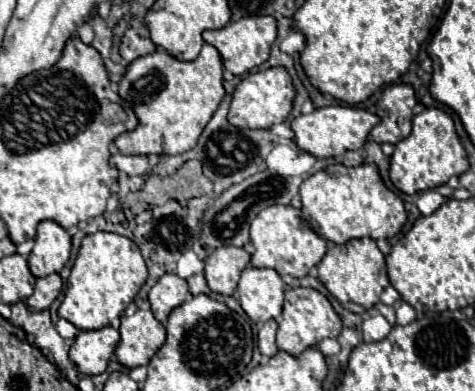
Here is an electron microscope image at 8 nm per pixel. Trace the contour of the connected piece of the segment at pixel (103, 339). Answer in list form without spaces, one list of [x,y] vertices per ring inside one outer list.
[[[113,326],[89,332],[81,330],[69,348],[69,358],[81,374],[101,374],[115,352],[115,344],[119,344],[119,330]]]

